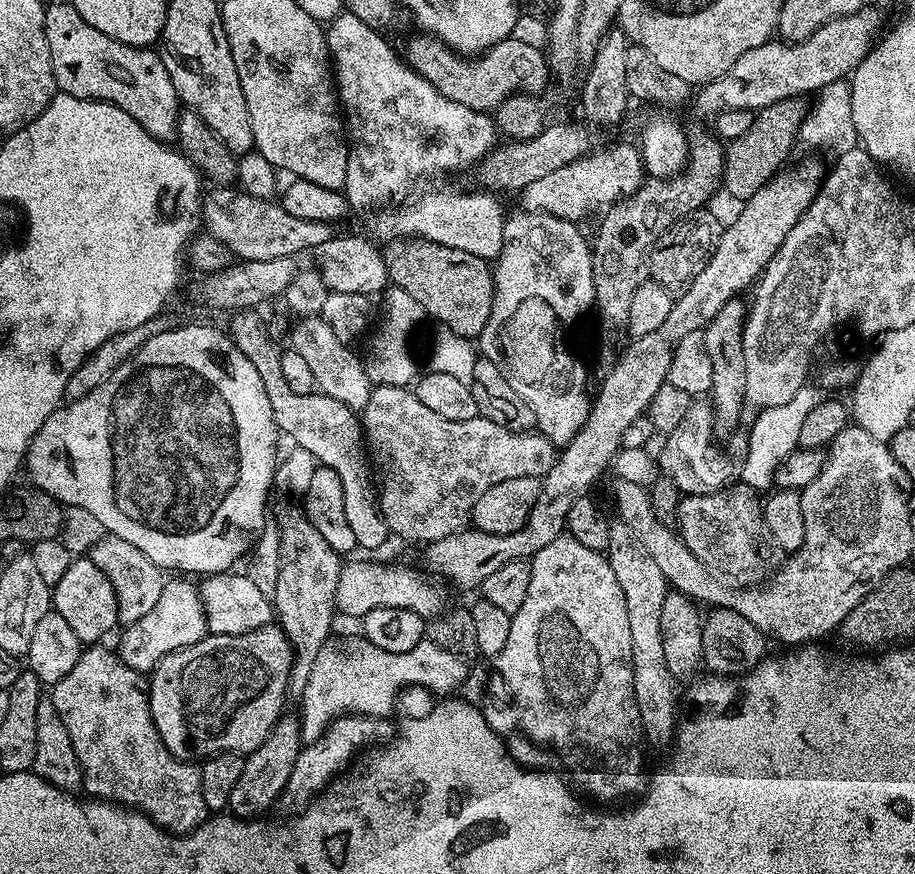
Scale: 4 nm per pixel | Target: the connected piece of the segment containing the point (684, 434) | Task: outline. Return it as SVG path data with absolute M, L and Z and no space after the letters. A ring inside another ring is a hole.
M693 402L686 412L686 418L682 418L682 423L668 433L666 450L663 450L658 461L659 471L670 477L681 493L690 496L710 494L737 483L741 461L737 457L735 460L728 452L712 448L712 440L712 405L708 402Z

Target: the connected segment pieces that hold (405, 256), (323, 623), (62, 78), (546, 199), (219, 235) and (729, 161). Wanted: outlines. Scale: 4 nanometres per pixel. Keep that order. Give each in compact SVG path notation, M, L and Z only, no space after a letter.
M392 238L385 244L388 245L383 245L382 251L391 287L406 290L429 317L437 320L437 325L449 328L459 336L479 337L494 302L489 261L466 254L466 250L454 250L429 240Z
M296 510L278 524L281 538L280 569L278 582L271 598L279 627L283 628L292 643L292 669L288 675L289 697L300 698L306 687L310 666L324 644L329 643L332 632L332 616L337 615L336 590L342 567L341 553L326 546L326 538L314 530L314 526Z
M70 2L49 3L45 7L44 29L46 42L50 42L50 62L60 92L118 106L118 110L126 110L146 134L159 140L168 142L175 137L182 105L159 51L151 47L135 48L102 34L102 30L94 30L94 26L90 26Z
M635 143L632 144L620 144L617 148L601 147L595 152L589 152L581 160L562 166L562 170L554 170L554 174L546 174L546 178L538 178L538 182L530 182L530 186L522 189L523 207L530 212L549 212L552 216L563 220L580 222L587 212L592 212L595 208L607 209L621 198L631 196L646 176L641 149Z
M232 186L213 189L212 193L203 197L201 221L205 231L224 243L233 257L240 260L299 257L300 252L311 253L312 249L334 235L333 225L294 218L294 214L286 214L280 203L254 198L250 193Z
M793 98L782 102L774 102L774 106L761 108L759 112L753 115L750 130L746 130L746 134L742 134L742 138L727 141L724 149L722 188L725 193L728 191L736 199L736 202L749 200L751 196L758 194L758 190L762 190L762 186L766 186L768 181L785 167L784 162L787 160L788 154L791 152L792 147L797 147L798 144L800 127L806 115L806 104L804 103L803 99Z

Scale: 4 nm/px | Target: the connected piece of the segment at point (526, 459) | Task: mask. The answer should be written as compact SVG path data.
M375 385L366 406L362 409L362 427L367 451L374 457L374 464L378 469L378 503L388 531L393 537L401 536L404 540L417 540L420 546L427 546L433 540L446 538L455 532L464 531L465 528L469 527L474 502L478 502L478 498L482 498L482 494L486 494L486 490L490 490L490 486L498 486L498 482L506 482L506 478L530 478L531 476L543 478L551 470L552 463L558 455L554 445L536 430L511 432L502 426L498 426L498 422L490 422L486 417L479 414L466 422L454 422L450 418L442 418L442 414L434 414L434 410L430 410L428 406L423 405L411 387L399 388L398 386Z

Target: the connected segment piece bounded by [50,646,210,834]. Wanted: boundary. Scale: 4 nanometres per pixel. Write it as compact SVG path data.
M104 646L85 647L80 653L78 662L74 662L74 667L70 669L70 674L66 674L66 678L62 678L57 684L51 685L50 688L50 692L52 692L50 693L50 699L54 710L58 712L58 718L62 718L62 726L66 726L66 734L70 734L70 746L74 746L74 754L78 754L78 766L84 775L83 791L89 797L127 806L133 810L139 810L144 815L150 817L165 832L173 834L192 832L199 824L209 819L210 816L206 801L202 798L200 769L195 763L179 760L177 756L170 754L170 750L166 750L166 746L162 742L162 738L158 734L158 730L154 726L152 715L150 714L150 706L148 705L148 680L141 673L135 672L130 666L123 664L119 655L113 649L111 652L108 648L100 647Z

